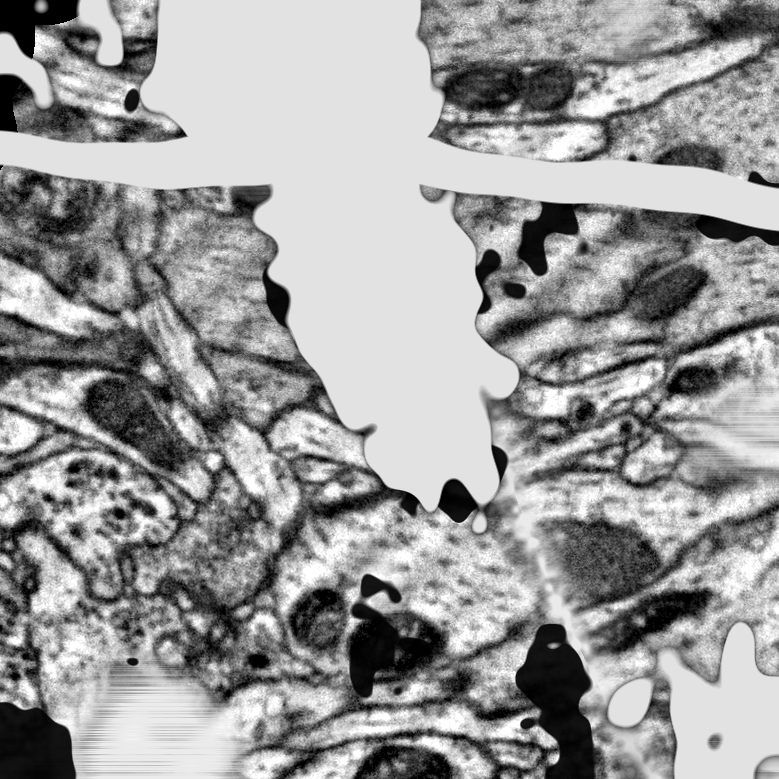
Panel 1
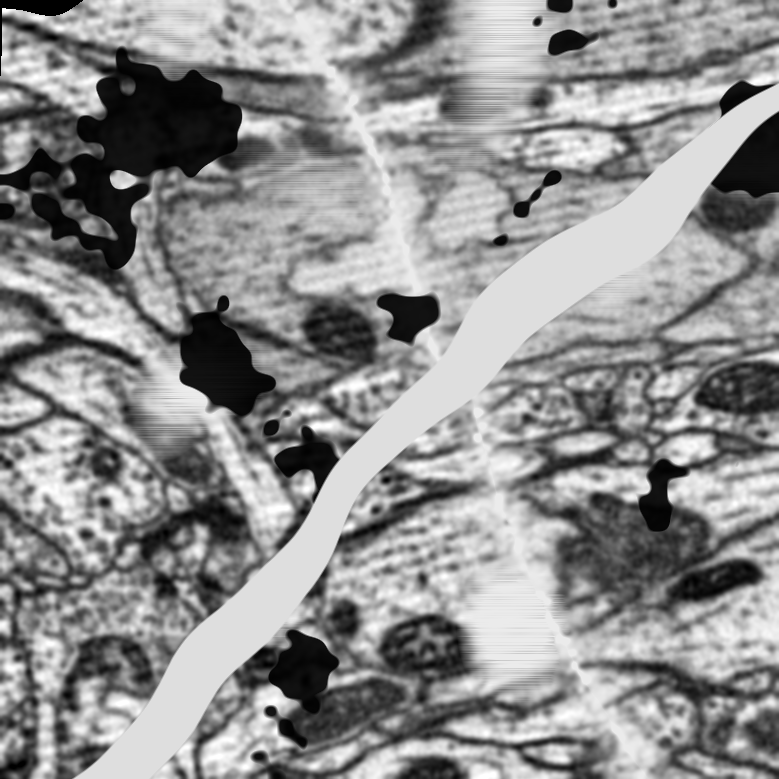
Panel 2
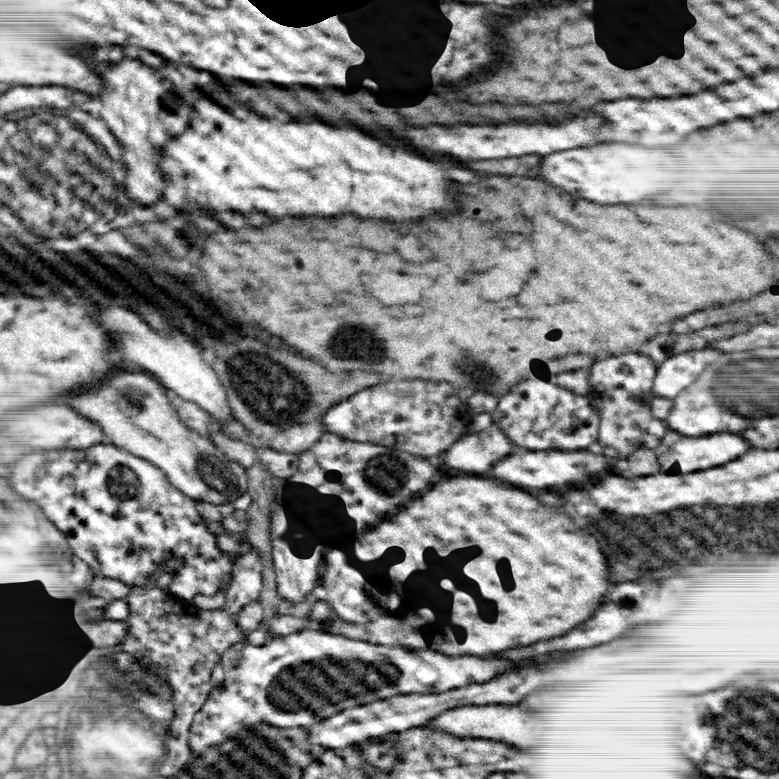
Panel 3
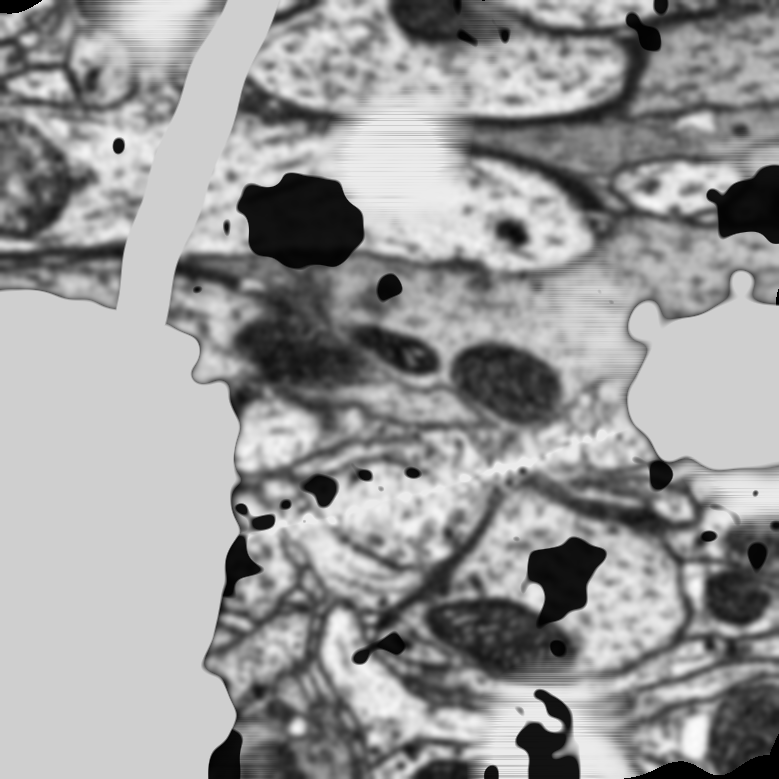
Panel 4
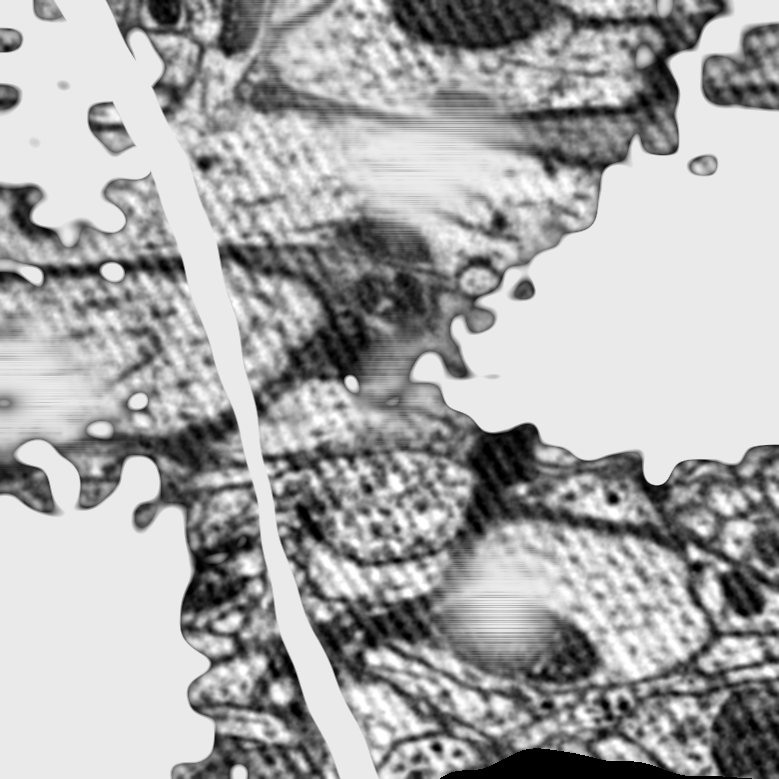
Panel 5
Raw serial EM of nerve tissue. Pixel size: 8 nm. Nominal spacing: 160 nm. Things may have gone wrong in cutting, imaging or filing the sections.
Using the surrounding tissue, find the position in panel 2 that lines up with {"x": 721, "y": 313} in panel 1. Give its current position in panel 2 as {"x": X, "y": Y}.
{"x": 747, "y": 324}

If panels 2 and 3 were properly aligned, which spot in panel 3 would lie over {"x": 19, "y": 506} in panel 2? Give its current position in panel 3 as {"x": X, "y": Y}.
{"x": 38, "y": 518}

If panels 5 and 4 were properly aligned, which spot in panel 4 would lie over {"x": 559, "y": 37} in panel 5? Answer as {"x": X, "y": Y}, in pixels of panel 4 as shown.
{"x": 569, "y": 51}

